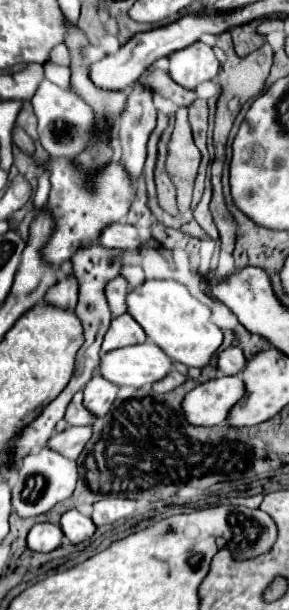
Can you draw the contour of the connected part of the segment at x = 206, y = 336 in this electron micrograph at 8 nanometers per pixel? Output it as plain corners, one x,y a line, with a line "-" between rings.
146,280
140,288
130,290
130,294
128,294
128,314
144,328
150,342
158,344
174,362
182,362
188,368
208,366
214,352
220,348
220,344
224,340
222,330
210,318
212,316
210,310
200,300
196,300
188,292
186,286
182,286
180,282
174,282
174,280

